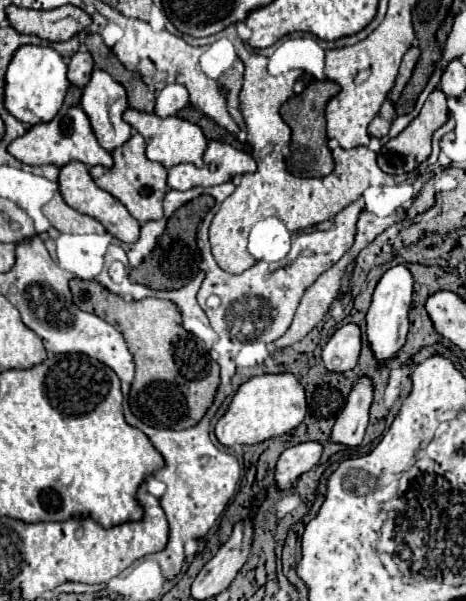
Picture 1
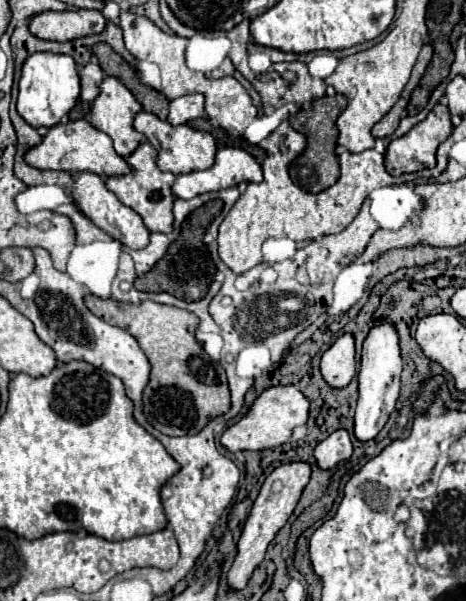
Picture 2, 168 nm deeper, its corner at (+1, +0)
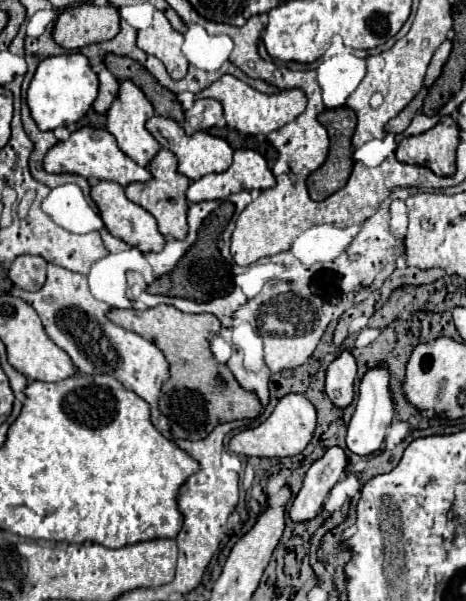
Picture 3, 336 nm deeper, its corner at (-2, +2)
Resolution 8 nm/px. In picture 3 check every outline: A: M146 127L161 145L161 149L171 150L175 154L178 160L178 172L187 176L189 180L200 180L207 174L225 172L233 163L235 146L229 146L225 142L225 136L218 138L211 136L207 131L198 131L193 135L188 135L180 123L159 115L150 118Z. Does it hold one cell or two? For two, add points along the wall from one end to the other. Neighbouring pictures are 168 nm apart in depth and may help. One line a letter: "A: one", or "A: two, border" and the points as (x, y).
A: one

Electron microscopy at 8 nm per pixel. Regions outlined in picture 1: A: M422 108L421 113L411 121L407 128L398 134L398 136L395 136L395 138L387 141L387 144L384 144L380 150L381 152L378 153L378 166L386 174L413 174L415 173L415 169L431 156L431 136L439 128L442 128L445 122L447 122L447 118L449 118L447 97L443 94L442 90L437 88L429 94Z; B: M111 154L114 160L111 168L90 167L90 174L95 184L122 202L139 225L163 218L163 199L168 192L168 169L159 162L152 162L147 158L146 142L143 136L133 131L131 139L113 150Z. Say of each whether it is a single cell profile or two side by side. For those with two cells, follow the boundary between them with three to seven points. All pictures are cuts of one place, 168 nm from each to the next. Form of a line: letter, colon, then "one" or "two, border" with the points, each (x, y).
A: one
B: one

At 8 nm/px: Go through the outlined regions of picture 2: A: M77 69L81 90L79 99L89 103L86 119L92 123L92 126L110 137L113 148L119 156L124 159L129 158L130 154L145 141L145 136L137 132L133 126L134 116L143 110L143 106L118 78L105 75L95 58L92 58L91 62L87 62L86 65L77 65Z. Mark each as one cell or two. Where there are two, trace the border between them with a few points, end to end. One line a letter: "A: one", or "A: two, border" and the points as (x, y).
A: two, border (105, 75), (98, 84), (96, 95), (88, 102)

